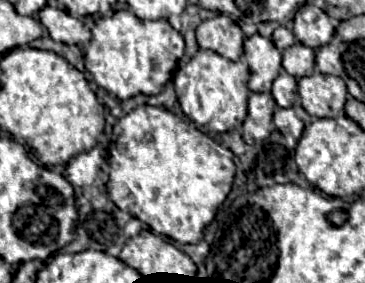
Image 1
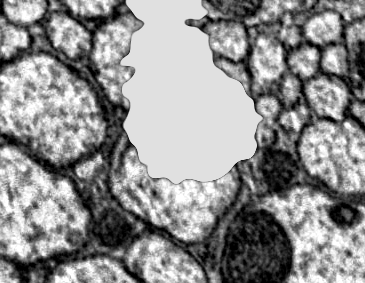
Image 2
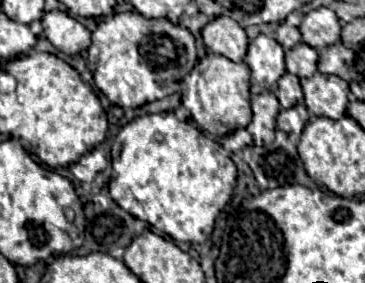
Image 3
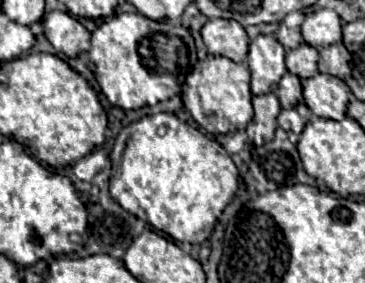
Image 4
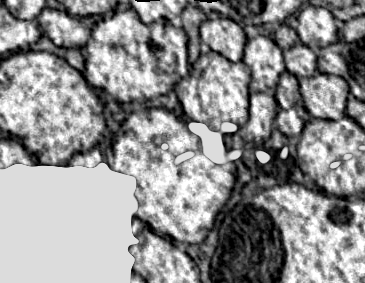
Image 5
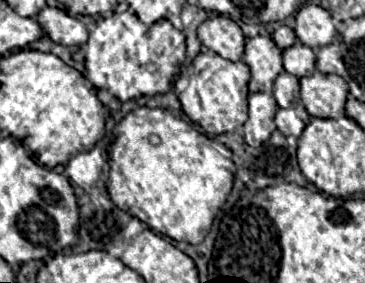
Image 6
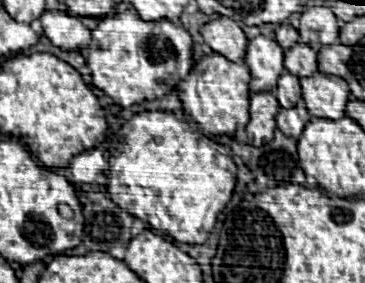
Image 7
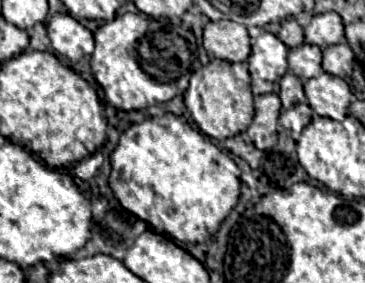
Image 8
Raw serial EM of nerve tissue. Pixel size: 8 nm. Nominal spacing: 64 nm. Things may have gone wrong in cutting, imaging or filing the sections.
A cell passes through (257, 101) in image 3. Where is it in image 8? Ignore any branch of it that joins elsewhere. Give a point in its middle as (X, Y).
(263, 132)

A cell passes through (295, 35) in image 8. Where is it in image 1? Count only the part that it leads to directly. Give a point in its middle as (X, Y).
(283, 37)

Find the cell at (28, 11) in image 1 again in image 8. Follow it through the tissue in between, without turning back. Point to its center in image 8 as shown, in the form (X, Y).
(24, 5)

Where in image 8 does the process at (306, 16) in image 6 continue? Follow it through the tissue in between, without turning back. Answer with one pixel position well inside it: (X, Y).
(327, 29)

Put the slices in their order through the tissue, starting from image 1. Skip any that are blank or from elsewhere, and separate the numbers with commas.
1, 6, 5, 7, 3, 4, 2, 8

